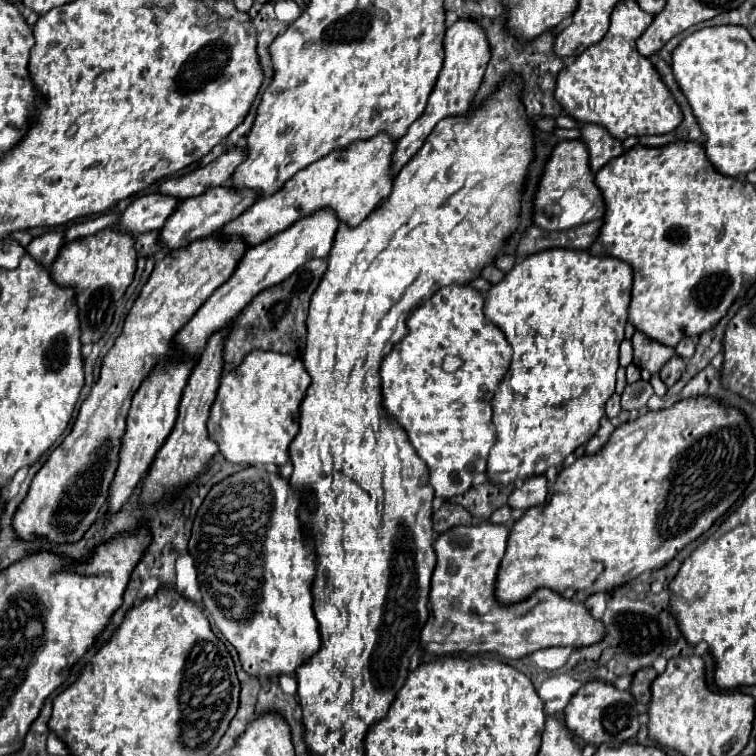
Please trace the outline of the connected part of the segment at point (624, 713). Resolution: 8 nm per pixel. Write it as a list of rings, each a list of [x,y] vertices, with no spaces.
[[[587,682],[583,684],[571,702],[565,706],[565,724],[567,728],[581,738],[585,744],[603,744],[603,742],[625,742],[639,732],[639,706],[629,690],[619,690],[607,682]]]

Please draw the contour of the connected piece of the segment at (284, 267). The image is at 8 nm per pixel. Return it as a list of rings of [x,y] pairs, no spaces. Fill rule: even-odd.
[[[321,208],[315,214],[309,214],[309,216],[301,218],[301,222],[289,226],[281,234],[275,234],[273,238],[269,238],[269,242],[261,242],[261,246],[253,246],[251,250],[247,250],[245,256],[243,256],[243,262],[235,268],[233,276],[205,300],[205,304],[195,312],[195,316],[177,334],[175,340],[177,340],[179,348],[185,354],[191,354],[191,356],[199,358],[199,354],[205,348],[205,342],[209,340],[209,336],[213,332],[217,332],[219,328],[223,328],[229,320],[237,318],[241,314],[241,310],[253,300],[253,296],[257,296],[267,286],[275,286],[281,280],[287,280],[307,260],[327,258],[327,254],[333,246],[337,226],[339,226],[337,214],[329,208],[327,210]]]

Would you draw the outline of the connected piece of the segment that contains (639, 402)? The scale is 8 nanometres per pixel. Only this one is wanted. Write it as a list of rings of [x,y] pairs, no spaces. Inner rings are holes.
[[[637,380],[625,386],[621,394],[621,406],[623,410],[643,410],[651,396],[653,396],[653,386],[647,380]]]

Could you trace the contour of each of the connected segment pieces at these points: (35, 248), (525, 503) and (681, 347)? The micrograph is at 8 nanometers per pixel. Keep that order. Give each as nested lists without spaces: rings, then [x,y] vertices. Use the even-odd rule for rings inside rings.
[[[45,232],[37,238],[31,240],[31,244],[27,246],[27,252],[45,268],[51,268],[51,264],[55,262],[59,248],[63,246],[63,232]]]
[[[543,474],[525,478],[509,496],[509,506],[515,510],[527,510],[533,506],[541,506],[547,500],[547,478]]]
[[[683,338],[683,340],[675,346],[675,350],[677,350],[677,356],[689,360],[689,358],[695,354],[695,342],[693,342],[691,338]]]

